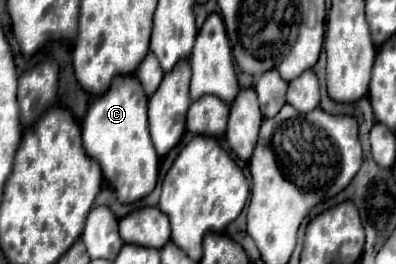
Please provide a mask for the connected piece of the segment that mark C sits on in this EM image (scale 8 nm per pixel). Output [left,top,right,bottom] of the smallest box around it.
[81,75,159,203]

